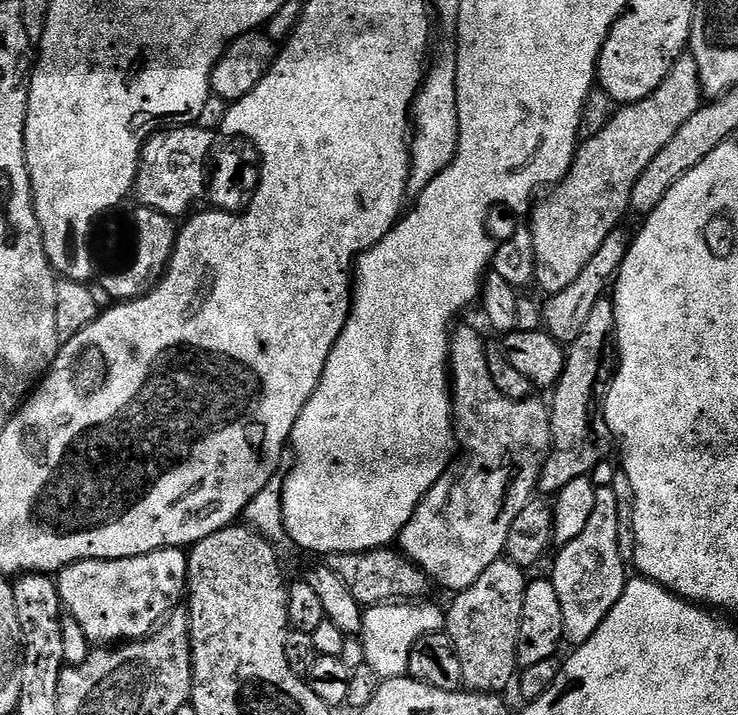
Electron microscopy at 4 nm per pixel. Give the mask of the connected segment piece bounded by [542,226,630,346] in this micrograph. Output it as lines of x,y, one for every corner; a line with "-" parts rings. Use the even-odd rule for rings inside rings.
624,226
615,228
610,234
610,238
606,238
606,242
602,242
598,254
594,254
594,258
590,258
590,262
586,262
582,274
578,274
578,278
574,278
574,282
570,282
570,286
566,286
566,290
558,290
558,294
548,296
545,299
546,302
543,301
542,328
543,331
550,334
550,338
567,346
574,342
574,338
578,338
578,334
582,334
585,323
594,310
594,305
599,300
605,299
610,278
619,273
622,262
626,258
630,243
630,232
627,232
626,228

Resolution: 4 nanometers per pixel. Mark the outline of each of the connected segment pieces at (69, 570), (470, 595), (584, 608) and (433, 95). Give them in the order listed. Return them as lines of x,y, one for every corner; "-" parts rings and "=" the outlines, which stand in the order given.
159,548
134,558
79,560
62,569
55,581
65,613
82,626
90,645
143,640
172,615
179,600
185,599
188,552
184,548
=
507,558
495,560
482,578
466,590
451,597
452,605
446,608
446,631
454,642
458,662
462,662
463,687
474,692
503,693
508,683
518,676
516,666
516,647
518,646
518,626
522,622
522,598
528,589
525,569
519,568
514,561
=
597,487
594,510
586,530
557,552
560,553
552,564
550,579
554,590
558,590
558,602
562,602
564,639
569,645
579,646
602,626
618,598
622,598
624,586
630,579
629,573
624,573
626,563
618,548
618,505
612,487
=
448,55
434,64
427,69
410,113
410,124
414,129
414,135
410,140
412,169
408,175
408,190
412,194
426,190
426,186
430,186
430,182
434,182
434,178
438,178
438,174
442,174
446,166
450,166
450,162
456,157
456,147
460,137
455,59

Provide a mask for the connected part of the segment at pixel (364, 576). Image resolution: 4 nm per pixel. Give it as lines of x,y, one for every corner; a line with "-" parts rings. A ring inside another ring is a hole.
395,547
374,548
370,552
333,552
327,557
326,566
346,582
350,594
362,606
389,602
416,602
428,592
428,575

